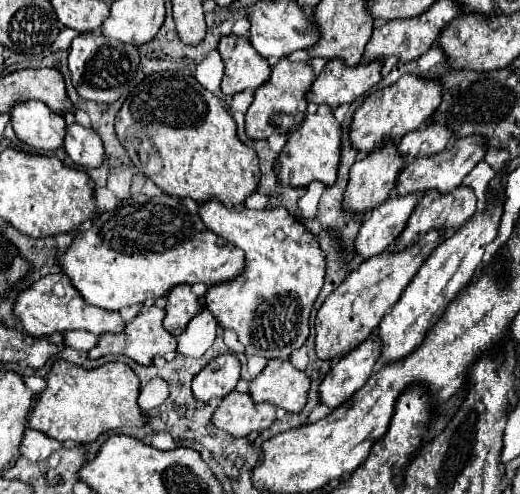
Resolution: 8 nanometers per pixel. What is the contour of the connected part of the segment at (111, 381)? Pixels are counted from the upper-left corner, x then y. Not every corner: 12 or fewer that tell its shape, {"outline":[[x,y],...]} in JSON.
{"outline":[[58,359],[28,425],[90,443],[140,427],[138,377],[124,363]]}

